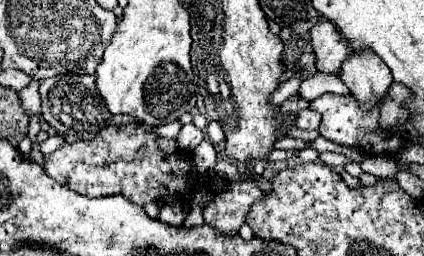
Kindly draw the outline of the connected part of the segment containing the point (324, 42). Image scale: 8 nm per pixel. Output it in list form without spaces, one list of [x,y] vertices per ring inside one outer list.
[[[319,20],[311,30],[311,46],[315,52],[315,68],[323,74],[337,76],[349,52],[345,52],[345,44],[341,44],[341,36],[337,36],[333,24],[329,26],[327,20]]]

